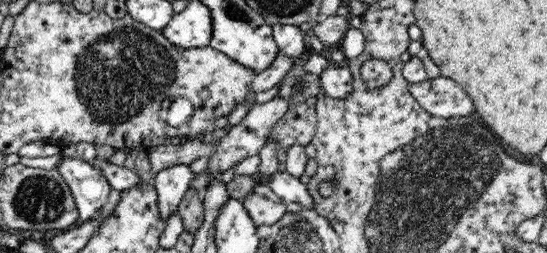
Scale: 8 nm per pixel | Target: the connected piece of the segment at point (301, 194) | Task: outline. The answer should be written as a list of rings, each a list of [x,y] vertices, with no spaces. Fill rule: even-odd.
[[[257,171],[257,173],[250,176],[255,185],[267,184],[285,203],[291,201],[301,202],[304,208],[313,209],[314,204],[313,200],[311,200],[311,194],[307,192],[307,186],[298,177],[286,171],[275,171],[269,177]]]

